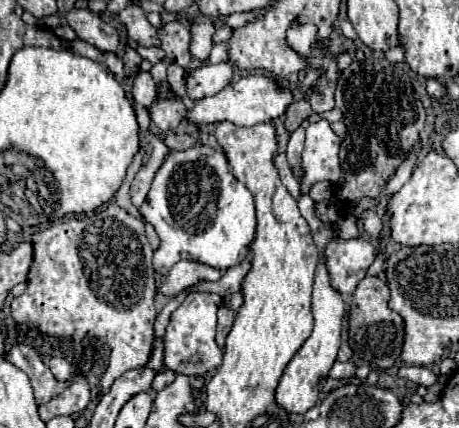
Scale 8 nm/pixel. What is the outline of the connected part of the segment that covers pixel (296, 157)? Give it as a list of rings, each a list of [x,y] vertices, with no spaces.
[[[304,119],[300,123],[300,127],[290,135],[290,141],[288,141],[288,149],[286,149],[286,155],[288,155],[288,163],[296,175],[296,179],[302,177],[302,169],[300,169],[300,153],[302,153],[302,147],[304,147],[304,129],[308,127],[308,119]]]

